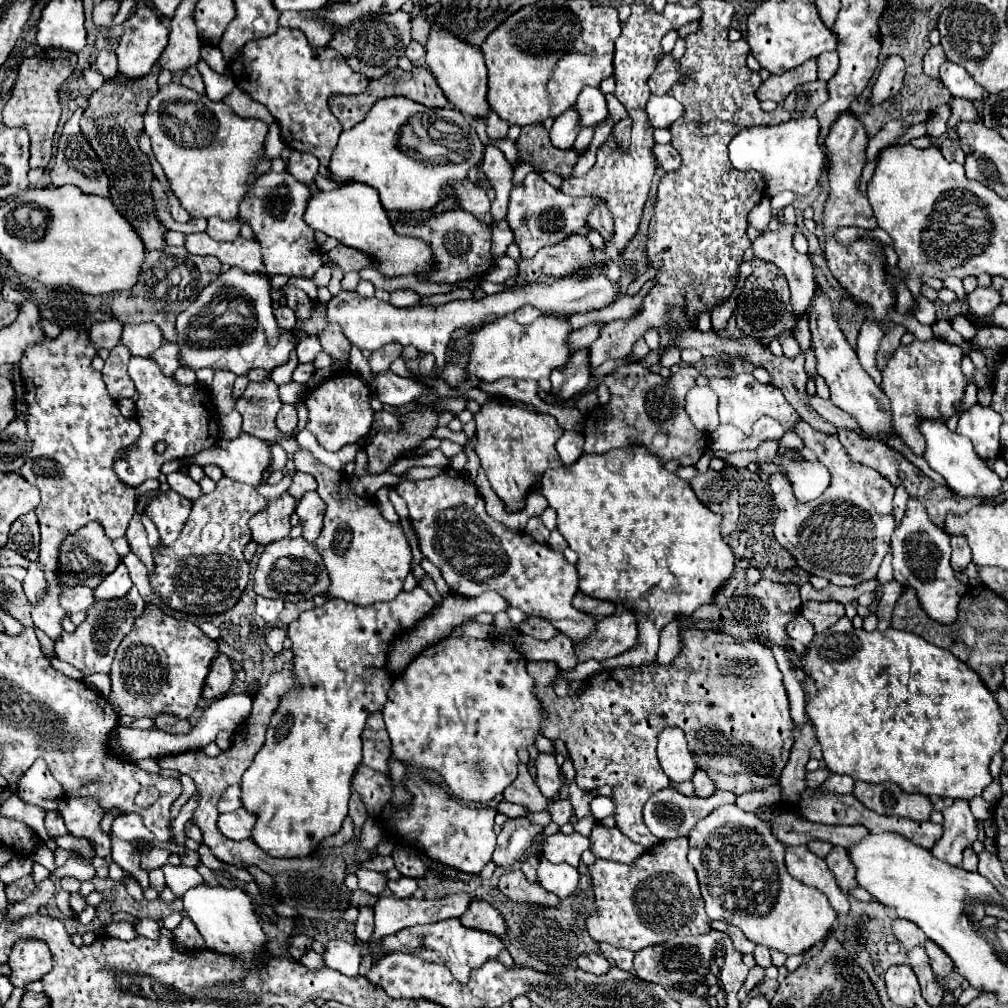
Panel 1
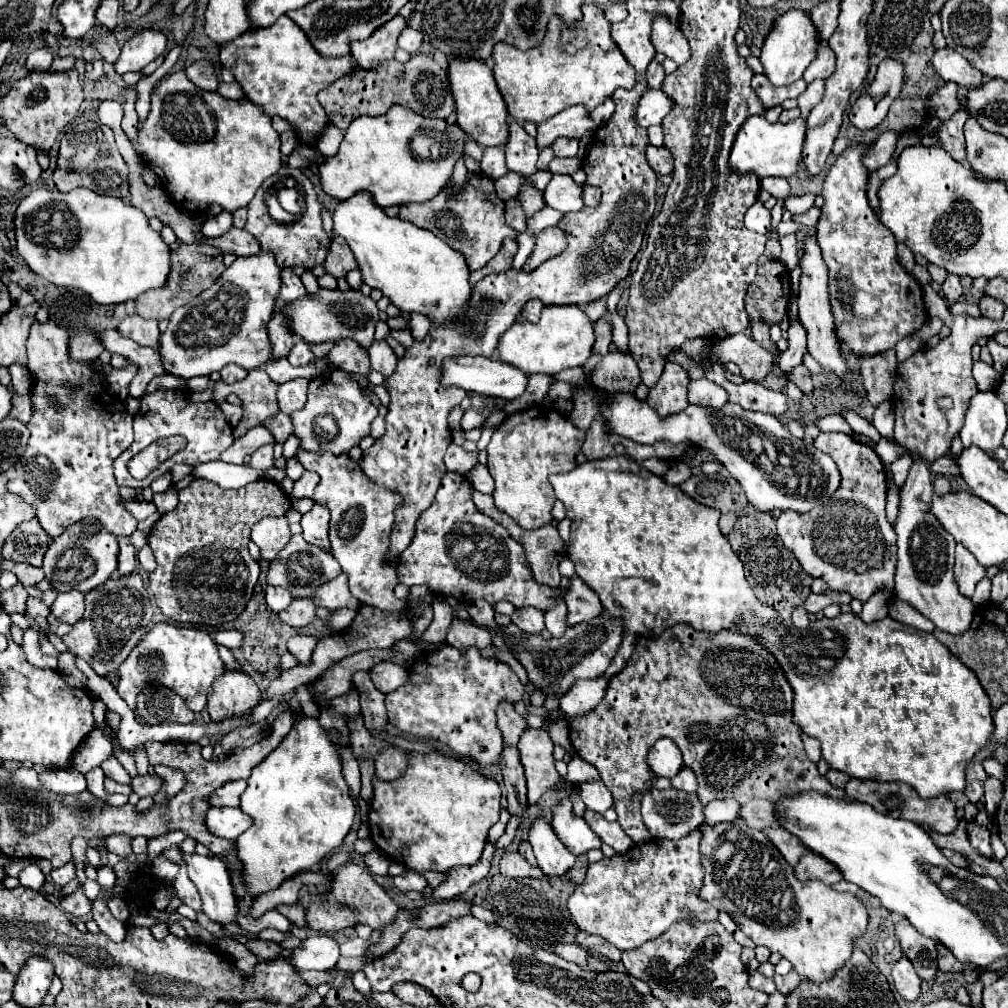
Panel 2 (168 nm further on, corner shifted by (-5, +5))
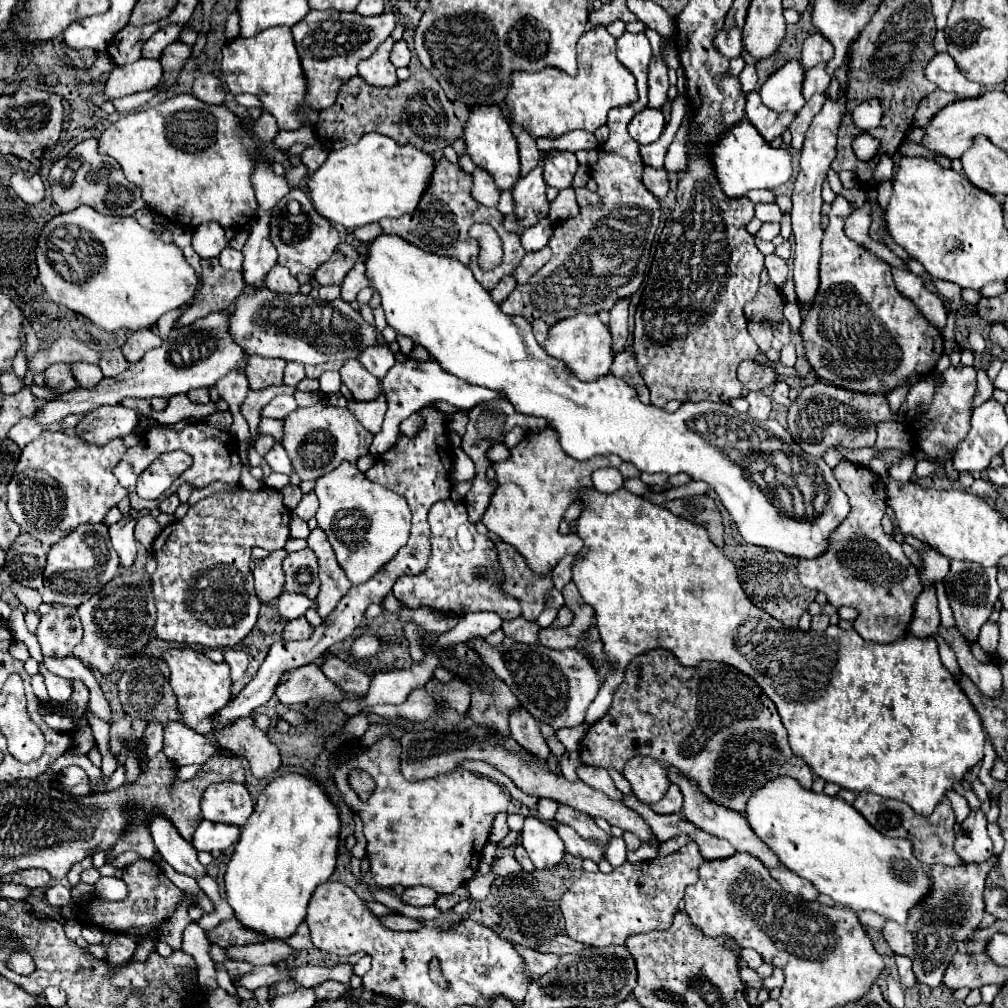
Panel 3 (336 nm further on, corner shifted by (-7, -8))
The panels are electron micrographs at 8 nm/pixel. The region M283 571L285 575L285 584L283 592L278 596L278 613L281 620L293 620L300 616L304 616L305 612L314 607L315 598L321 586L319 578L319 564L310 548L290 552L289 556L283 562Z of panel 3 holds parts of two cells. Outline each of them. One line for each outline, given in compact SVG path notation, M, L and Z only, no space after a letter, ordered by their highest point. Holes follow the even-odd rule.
M310 548L290 552L283 562L285 584L283 592L294 593L315 601L321 586L319 564Z
M282 592L277 601L277 611L282 621L304 616L309 608L314 607L314 602L309 600L308 597L289 592Z

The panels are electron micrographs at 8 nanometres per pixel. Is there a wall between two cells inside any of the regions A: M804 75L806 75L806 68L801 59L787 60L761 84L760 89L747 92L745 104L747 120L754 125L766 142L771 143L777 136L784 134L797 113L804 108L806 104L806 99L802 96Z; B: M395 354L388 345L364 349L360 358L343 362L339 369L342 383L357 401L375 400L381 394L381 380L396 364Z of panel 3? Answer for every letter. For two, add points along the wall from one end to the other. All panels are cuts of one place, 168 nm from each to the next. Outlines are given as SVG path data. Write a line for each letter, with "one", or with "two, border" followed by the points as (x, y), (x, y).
A: two, border (758, 90), (759, 98), (772, 110), (778, 112), (789, 110), (796, 113)
B: two, border (356, 359), (368, 370), (380, 381)

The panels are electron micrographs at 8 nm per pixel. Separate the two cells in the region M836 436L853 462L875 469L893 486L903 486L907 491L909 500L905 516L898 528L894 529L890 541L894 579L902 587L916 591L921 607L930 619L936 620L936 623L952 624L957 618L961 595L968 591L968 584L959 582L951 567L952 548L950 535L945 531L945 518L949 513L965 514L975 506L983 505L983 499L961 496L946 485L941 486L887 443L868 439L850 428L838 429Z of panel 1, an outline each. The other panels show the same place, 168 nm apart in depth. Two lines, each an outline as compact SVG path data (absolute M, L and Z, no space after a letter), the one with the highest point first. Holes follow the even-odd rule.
M850 428L838 429L836 436L839 438L849 458L853 459L853 462L875 469L886 480L889 480L893 486L903 486L909 495L909 499L920 501L928 512L929 519L933 521L933 524L936 524L937 528L941 528L941 530L945 531L945 518L947 514L962 515L975 508L975 506L983 505L983 499L981 497L958 495L957 492L953 492L946 485L941 486L941 484L938 484L929 478L929 476L925 476L901 452L890 448L890 446L887 446L887 443L868 439L868 437L859 435L859 433Z
M908 500L905 516L891 536L890 549L894 579L902 587L916 591L921 607L930 619L936 620L936 623L952 624L957 618L961 595L968 591L968 584L962 584L955 578L956 573L950 563L950 535L933 524L920 501Z

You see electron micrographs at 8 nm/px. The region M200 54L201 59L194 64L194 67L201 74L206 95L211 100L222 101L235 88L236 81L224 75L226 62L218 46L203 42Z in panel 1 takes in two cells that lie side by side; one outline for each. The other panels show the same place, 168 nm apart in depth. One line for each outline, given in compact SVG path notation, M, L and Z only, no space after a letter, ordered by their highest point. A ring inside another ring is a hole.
M202 43L200 49L201 59L205 60L209 67L219 74L224 74L226 68L226 62L223 58L221 50L218 46L208 45L208 43Z
M199 59L194 64L194 67L201 74L201 79L203 79L205 85L205 92L209 99L222 101L235 88L236 81L232 77L214 72L205 60Z

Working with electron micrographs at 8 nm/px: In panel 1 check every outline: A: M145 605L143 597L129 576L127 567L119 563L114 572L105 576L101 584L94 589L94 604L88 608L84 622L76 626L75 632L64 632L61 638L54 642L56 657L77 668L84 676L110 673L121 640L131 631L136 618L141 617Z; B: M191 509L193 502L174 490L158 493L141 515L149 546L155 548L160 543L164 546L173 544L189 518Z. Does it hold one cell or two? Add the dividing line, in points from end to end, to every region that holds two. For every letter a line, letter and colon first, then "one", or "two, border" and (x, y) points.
A: two, border (133, 584), (130, 590), (120, 598), (96, 601), (94, 603)
B: two, border (144, 512), (158, 531), (161, 542)

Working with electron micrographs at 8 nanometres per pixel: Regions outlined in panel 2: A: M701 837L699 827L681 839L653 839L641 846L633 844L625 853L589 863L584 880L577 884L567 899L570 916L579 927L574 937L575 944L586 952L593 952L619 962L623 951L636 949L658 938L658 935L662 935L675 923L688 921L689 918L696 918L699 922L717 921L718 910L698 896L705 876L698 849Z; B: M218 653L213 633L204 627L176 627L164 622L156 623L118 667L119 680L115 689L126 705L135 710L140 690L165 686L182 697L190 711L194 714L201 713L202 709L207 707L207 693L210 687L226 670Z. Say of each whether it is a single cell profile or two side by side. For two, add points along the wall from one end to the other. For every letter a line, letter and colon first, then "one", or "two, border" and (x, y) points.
A: two, border (579, 930), (583, 929), (594, 935), (602, 936), (622, 952)
B: one

